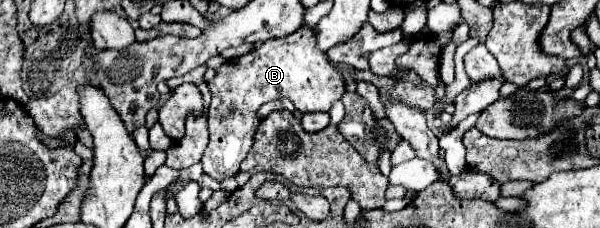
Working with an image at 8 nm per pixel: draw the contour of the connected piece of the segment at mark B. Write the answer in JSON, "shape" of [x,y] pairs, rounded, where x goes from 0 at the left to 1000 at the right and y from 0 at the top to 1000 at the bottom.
{"shape":[[[515,114],[485,158],[442,184],[435,211],[375,272],[348,360],[355,447],[342,474],[348,518],[348,640],[335,693],[338,746],[368,789],[375,763],[395,763],[402,702],[412,684],[425,570],[432,553],[428,474],[448,439],[478,421],[492,430],[498,491],[548,491],[555,447],[568,439],[575,395],[572,298],[548,272],[545,237],[528,211],[525,140]]]}

